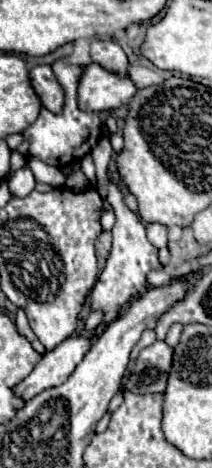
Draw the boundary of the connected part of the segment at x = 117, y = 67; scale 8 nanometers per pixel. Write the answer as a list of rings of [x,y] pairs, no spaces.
[[[112,39],[92,41],[90,43],[90,57],[94,63],[102,65],[106,71],[112,71],[120,77],[128,75],[128,57],[122,51],[122,47]]]

